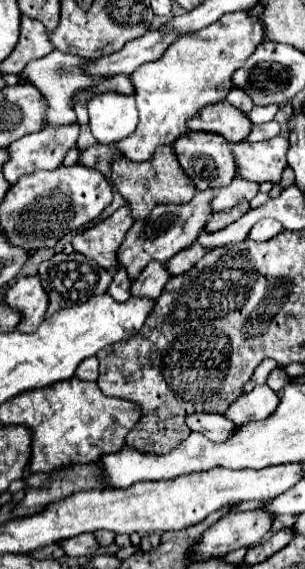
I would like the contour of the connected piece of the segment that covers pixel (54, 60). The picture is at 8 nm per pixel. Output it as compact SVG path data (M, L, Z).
M52 51L44 59L36 59L28 63L28 67L20 73L20 79L28 79L32 85L36 85L44 93L44 99L48 99L46 127L76 123L76 113L72 109L72 95L80 91L80 87L92 87L92 83L100 83L100 79L92 81L88 79L88 75L84 77L82 65L84 65L84 59L76 59L76 55L64 55L62 51Z

